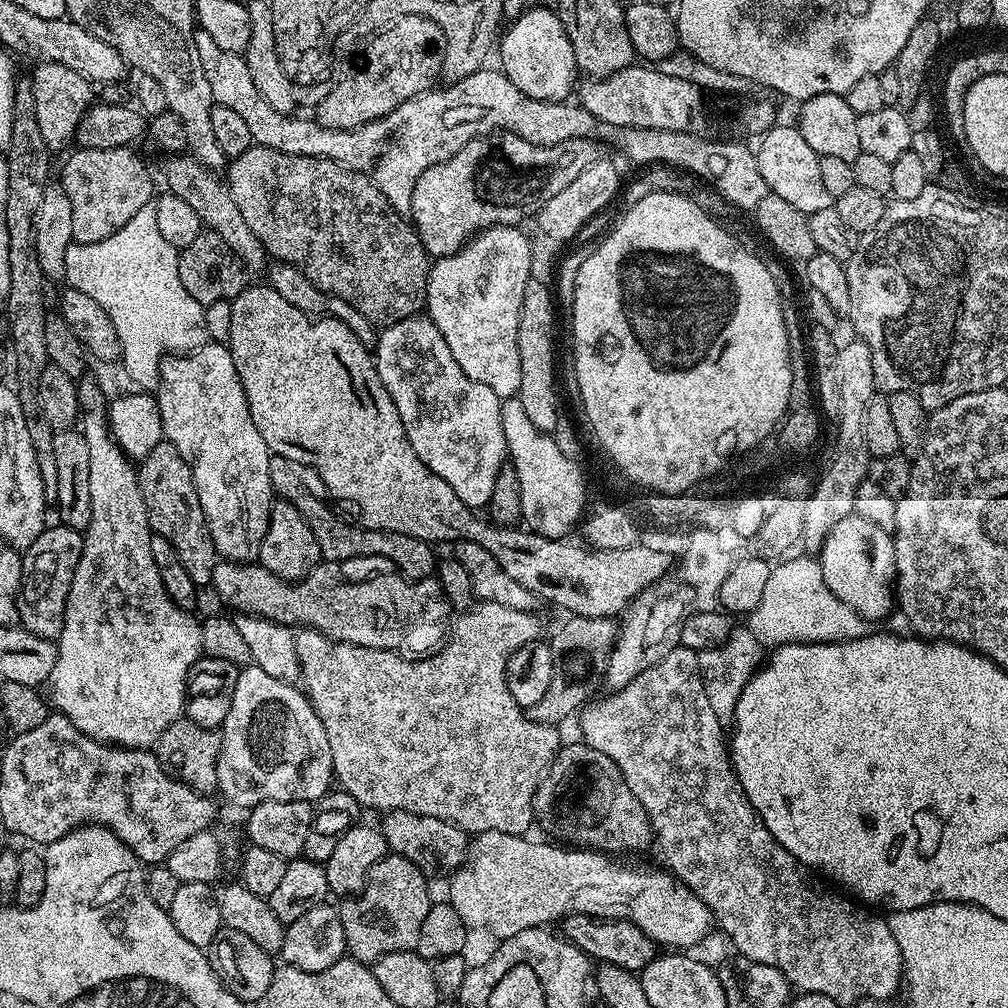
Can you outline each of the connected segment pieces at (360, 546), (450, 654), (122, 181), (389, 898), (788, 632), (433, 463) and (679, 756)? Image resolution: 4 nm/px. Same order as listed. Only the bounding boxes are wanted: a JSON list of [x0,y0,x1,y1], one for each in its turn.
[[270,454,438,581],[296,600,562,836],[62,147,153,244],[339,854,434,965],[746,554,869,650],[374,315,508,510],[578,648,904,1006]]

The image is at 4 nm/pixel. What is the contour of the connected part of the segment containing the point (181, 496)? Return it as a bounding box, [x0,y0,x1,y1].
[138,442,218,586]

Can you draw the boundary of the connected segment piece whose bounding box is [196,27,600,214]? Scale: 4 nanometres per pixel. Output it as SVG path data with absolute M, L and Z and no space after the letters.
M199 27L196 29L196 45L202 58L202 70L206 70L206 82L210 82L213 101L236 111L245 120L259 147L273 148L291 156L326 158L361 172L379 186L392 203L392 209L401 214L411 213L414 186L418 186L418 178L422 178L430 166L446 162L449 156L458 154L462 146L493 130L512 132L534 145L591 139L600 130L599 121L579 104L530 98L530 94L522 94L503 71L492 69L492 66L480 68L463 81L464 104L457 108L457 85L448 82L443 85L445 88L433 86L427 92L419 92L414 98L402 102L402 106L390 110L390 114L379 116L369 124L357 128L327 128L315 119L299 120L299 115L274 110L274 106L263 100L254 87L243 55L220 49L210 34Z

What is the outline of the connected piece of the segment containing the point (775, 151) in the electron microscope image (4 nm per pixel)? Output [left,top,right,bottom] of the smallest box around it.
[755,122,834,214]

